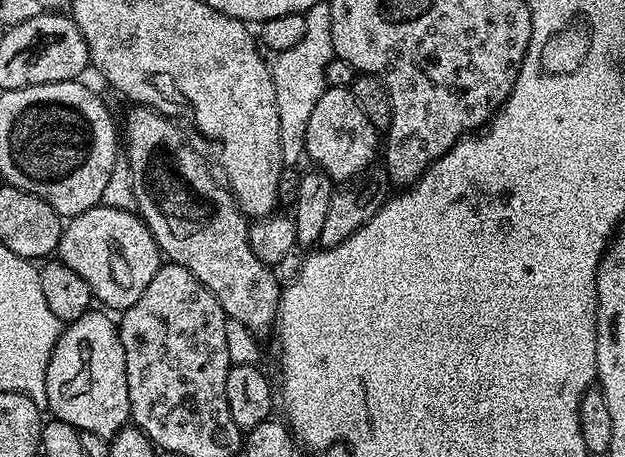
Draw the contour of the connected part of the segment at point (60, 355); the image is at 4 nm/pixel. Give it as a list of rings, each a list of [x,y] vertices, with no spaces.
[[[103,310],[86,312],[60,331],[59,341],[55,343],[45,374],[45,394],[47,408],[54,419],[69,422],[69,426],[78,428],[80,432],[88,431],[110,438],[122,428],[128,427],[131,420],[131,403],[125,374],[125,350],[121,346],[116,321],[110,320],[106,315],[110,316]]]

